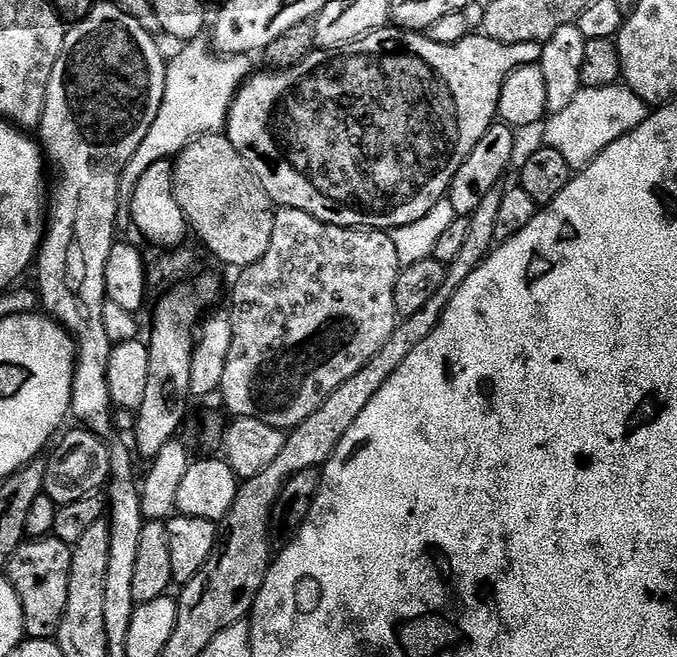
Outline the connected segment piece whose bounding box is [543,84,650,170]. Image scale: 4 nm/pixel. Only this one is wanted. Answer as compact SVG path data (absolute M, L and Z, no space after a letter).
M611 84L609 88L581 87L580 93L566 106L566 110L553 112L547 117L543 143L558 150L573 170L588 167L618 138L630 134L650 115L649 105L627 86Z

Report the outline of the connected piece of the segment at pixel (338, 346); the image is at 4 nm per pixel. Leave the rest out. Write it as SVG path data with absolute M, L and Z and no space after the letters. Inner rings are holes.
M280 208L274 215L274 230L270 238L270 250L262 254L258 262L254 262L249 268L243 269L236 280L236 285L232 288L232 312L230 319L232 322L232 337L230 338L230 348L226 358L226 368L222 370L222 380L220 382L219 399L224 399L224 404L233 413L233 417L254 418L258 422L266 422L266 426L274 426L281 430L291 430L297 428L346 378L358 374L378 350L382 350L382 342L390 338L390 334L396 329L398 317L394 306L394 286L400 277L401 265L398 262L398 250L394 250L394 242L391 235L384 230L365 230L363 228L343 228L322 222L302 210L293 208Z

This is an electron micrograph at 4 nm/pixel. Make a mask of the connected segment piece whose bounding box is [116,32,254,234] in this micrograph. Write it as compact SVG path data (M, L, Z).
M206 32L187 41L181 48L173 59L171 57L167 61L166 89L163 90L162 106L154 123L119 176L116 229L122 234L133 225L132 202L138 178L142 178L142 174L154 162L170 160L179 155L190 141L221 133L227 125L229 106L237 90L254 70L249 55L217 56L211 47L211 35Z

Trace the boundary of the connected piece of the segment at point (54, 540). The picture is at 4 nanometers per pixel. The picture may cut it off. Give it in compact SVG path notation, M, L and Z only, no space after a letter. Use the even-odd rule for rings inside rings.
M44 536L40 540L28 540L14 550L6 569L6 578L22 602L24 634L30 640L51 640L62 626L62 614L66 614L66 598L70 594L70 566L72 565L73 545L59 540L57 536Z

